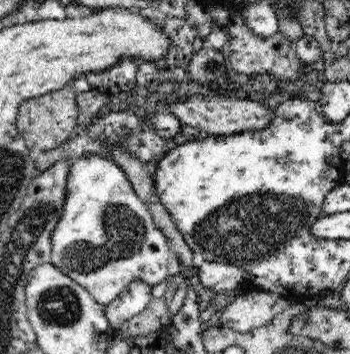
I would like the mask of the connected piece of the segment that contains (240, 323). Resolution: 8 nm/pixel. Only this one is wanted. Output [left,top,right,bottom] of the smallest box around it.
[219,291,290,332]

